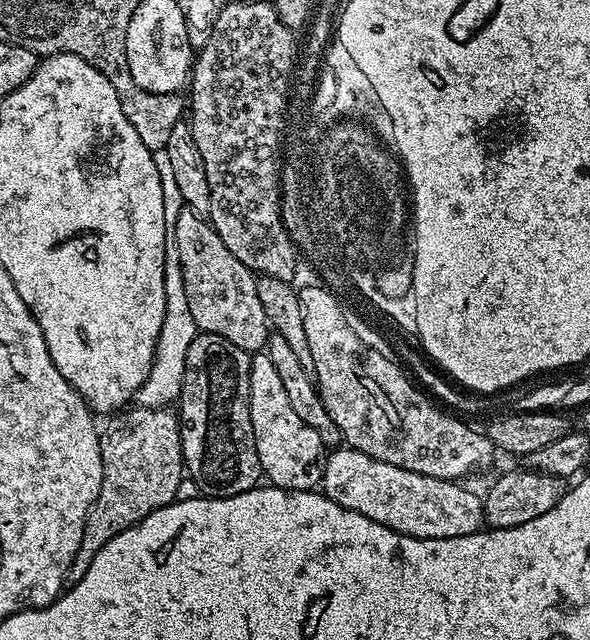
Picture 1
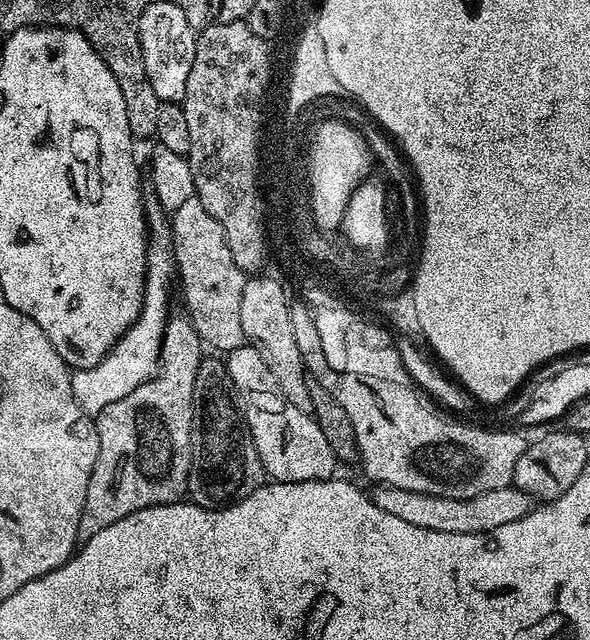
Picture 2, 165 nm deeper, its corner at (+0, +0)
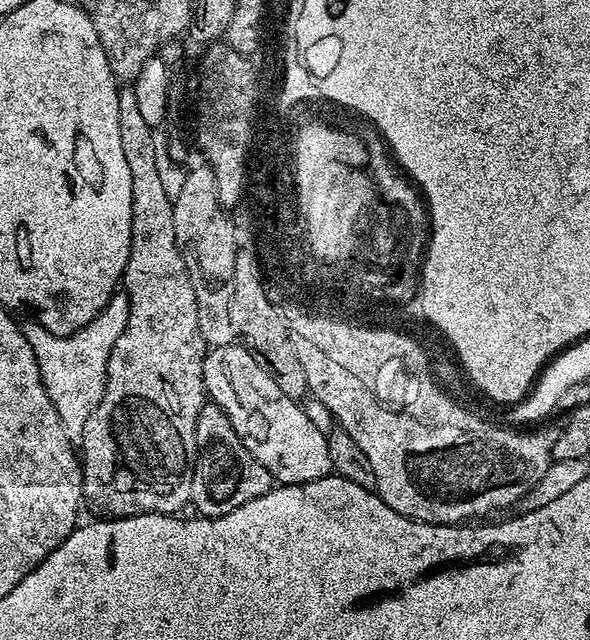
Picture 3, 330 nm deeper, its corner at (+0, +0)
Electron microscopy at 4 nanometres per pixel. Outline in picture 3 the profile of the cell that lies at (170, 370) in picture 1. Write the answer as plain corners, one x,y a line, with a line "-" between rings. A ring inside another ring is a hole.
117,294
86,327
69,336
50,334
50,330
35,322
24,328
24,337
30,342
38,358
46,394
50,394
50,402
54,402
54,410
58,410
58,418
65,428
84,428
86,418
90,418
90,414
98,406
104,393
110,350
114,350
114,342
118,342
122,330
126,330
129,314
127,295

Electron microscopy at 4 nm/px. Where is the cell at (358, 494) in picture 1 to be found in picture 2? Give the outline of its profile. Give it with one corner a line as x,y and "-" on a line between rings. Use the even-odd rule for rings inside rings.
376,486
370,492
374,506
386,510
386,514
395,514
413,526
422,526
422,530
438,530
446,534
478,534
489,532
497,526
506,526
506,522
518,522
527,512
531,512
534,501
530,494
522,489
509,486
498,490
486,490
474,498
438,498
434,494
414,494
412,490
398,490

